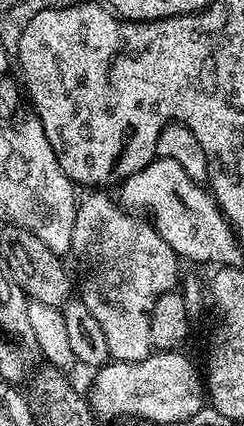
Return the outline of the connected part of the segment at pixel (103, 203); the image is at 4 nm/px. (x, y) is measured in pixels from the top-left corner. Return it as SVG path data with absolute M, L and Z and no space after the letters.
M88 194L79 201L74 218L71 255L80 263L80 280L78 276L78 299L94 314L102 334L106 334L106 346L110 346L110 357L113 361L124 360L127 364L145 360L154 349L150 342L150 314L154 314L154 302L162 294L177 287L180 276L180 264L176 252L158 234L151 219L140 214L133 214L121 206L115 199L100 194Z

